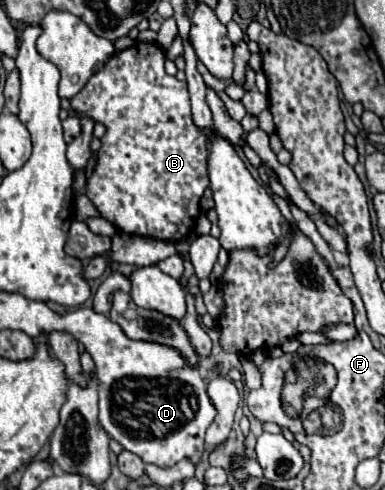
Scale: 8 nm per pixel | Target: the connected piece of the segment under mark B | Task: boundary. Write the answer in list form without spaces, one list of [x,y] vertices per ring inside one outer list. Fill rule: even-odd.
[[[136,42],[134,46],[116,52],[72,98],[72,110],[106,126],[106,134],[100,138],[102,146],[98,150],[94,174],[86,184],[86,196],[94,202],[100,216],[126,234],[178,242],[194,230],[200,214],[200,198],[208,188],[208,138],[214,130],[206,128],[200,132],[200,128],[196,128],[186,82],[168,76],[164,72],[164,60],[162,48],[154,42]]]

